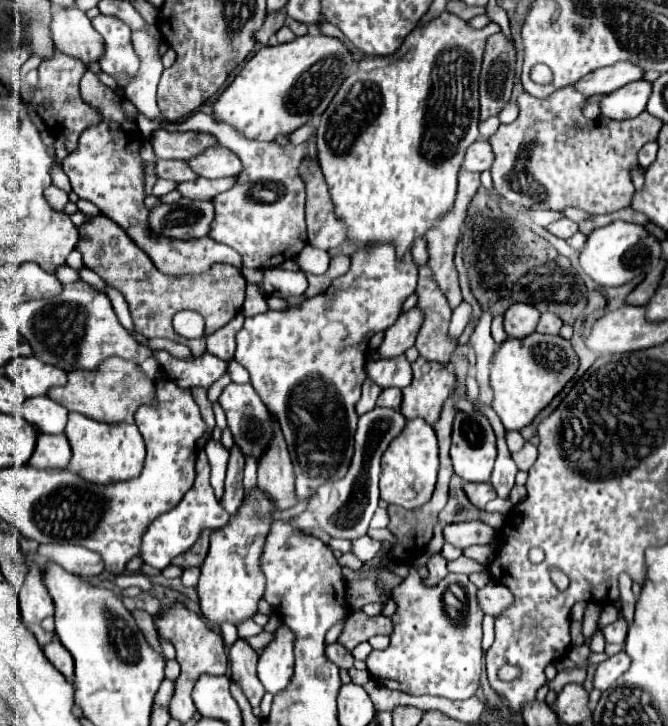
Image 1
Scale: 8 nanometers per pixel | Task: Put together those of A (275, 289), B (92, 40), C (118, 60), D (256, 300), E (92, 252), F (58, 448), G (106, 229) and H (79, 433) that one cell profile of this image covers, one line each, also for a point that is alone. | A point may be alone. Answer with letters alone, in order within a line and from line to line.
A
B
C
D
E G
F
H

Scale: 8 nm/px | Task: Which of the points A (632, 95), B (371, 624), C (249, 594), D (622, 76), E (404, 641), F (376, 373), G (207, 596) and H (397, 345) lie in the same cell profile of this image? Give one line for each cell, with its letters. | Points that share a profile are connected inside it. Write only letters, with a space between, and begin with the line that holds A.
A
B
C G
D
E
F
H

